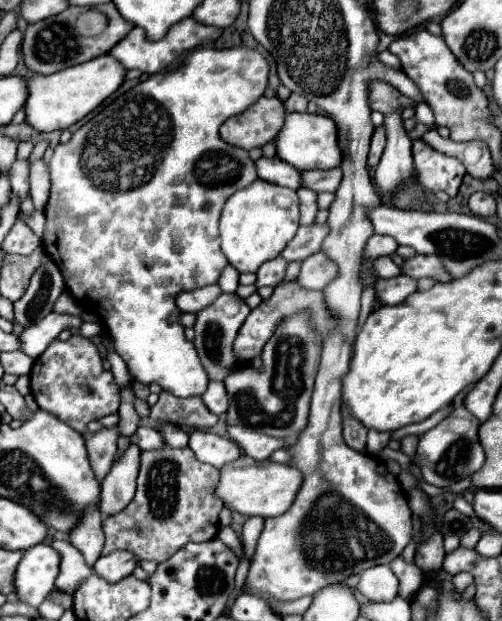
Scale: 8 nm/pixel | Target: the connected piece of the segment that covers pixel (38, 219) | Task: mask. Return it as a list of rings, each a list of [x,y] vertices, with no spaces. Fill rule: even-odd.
[[[34,211],[32,213],[32,217],[26,217],[26,215],[22,215],[20,213],[20,217],[28,223],[28,227],[32,227],[32,231],[42,239],[44,237],[44,227],[46,227],[46,219],[44,219],[44,213],[40,213],[40,211]]]

